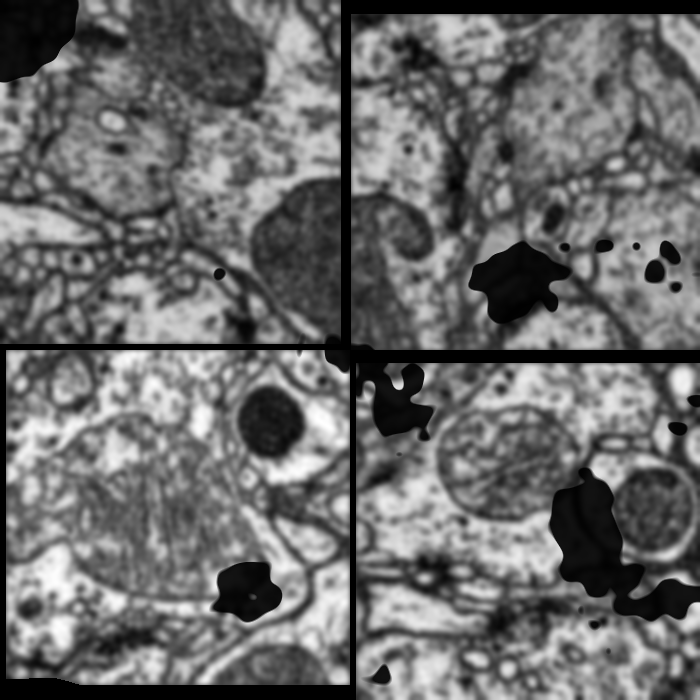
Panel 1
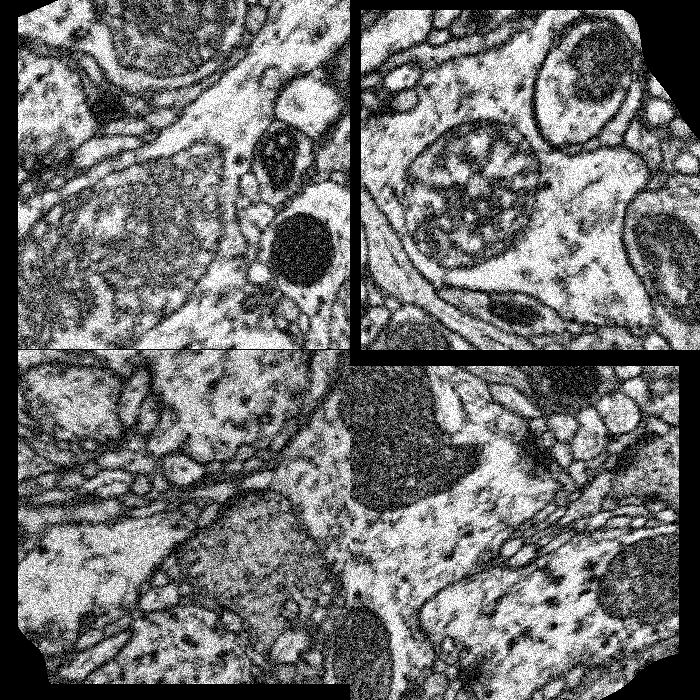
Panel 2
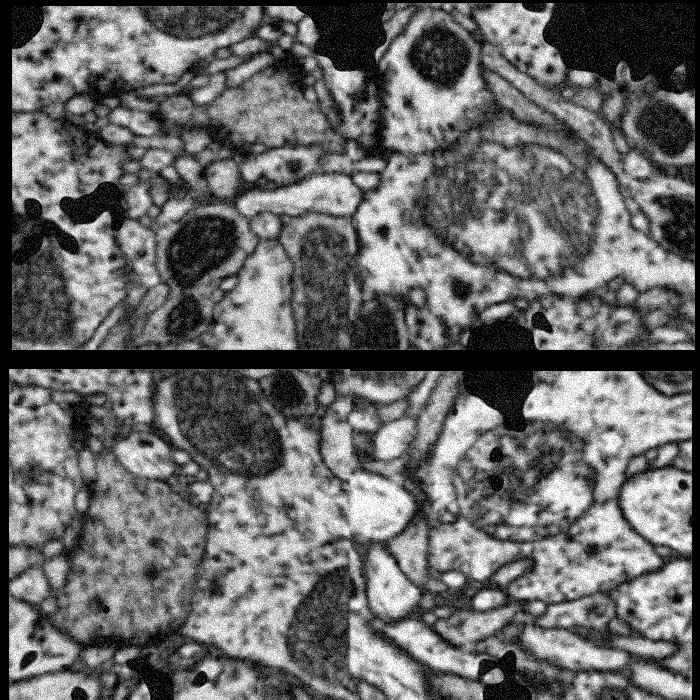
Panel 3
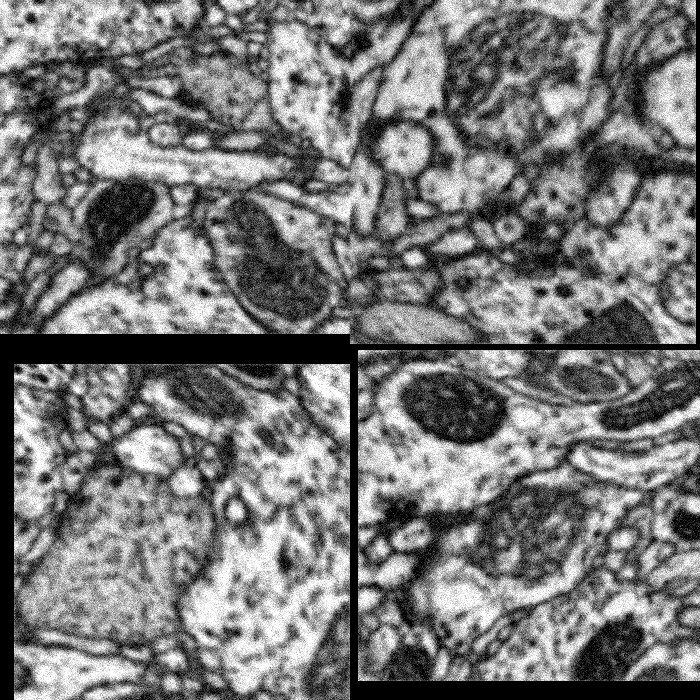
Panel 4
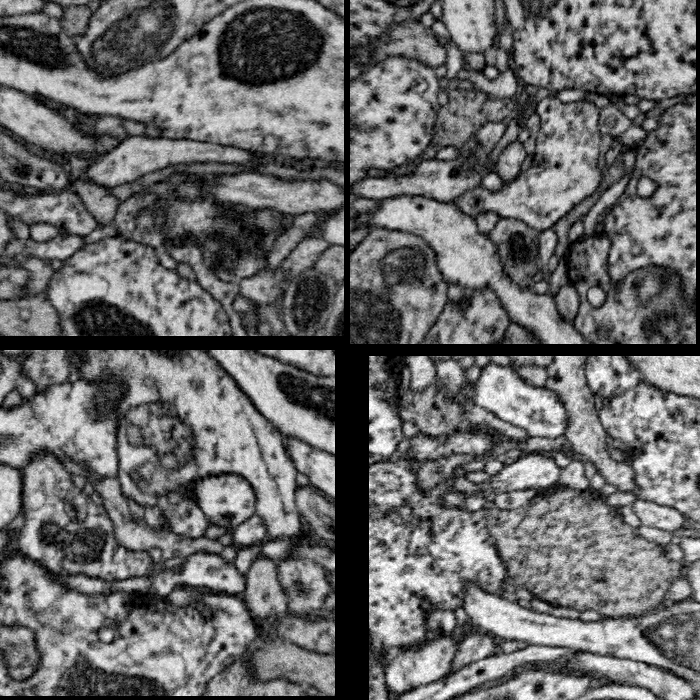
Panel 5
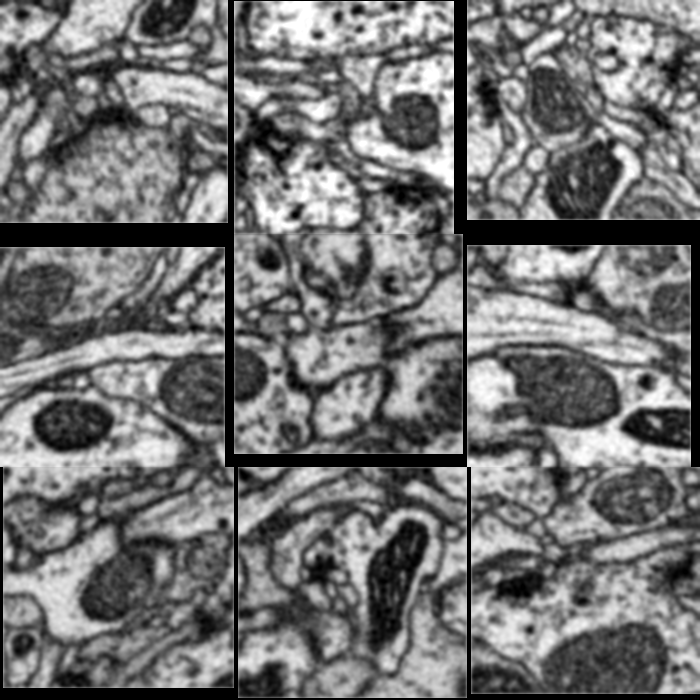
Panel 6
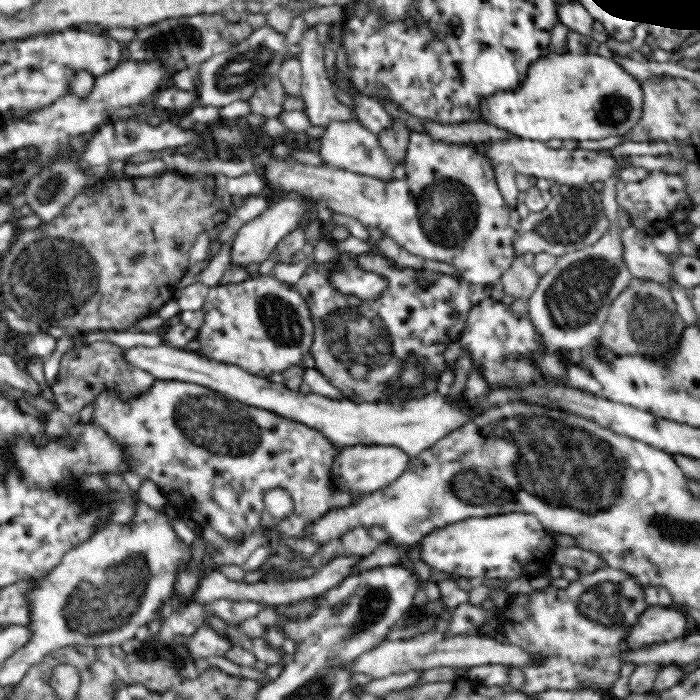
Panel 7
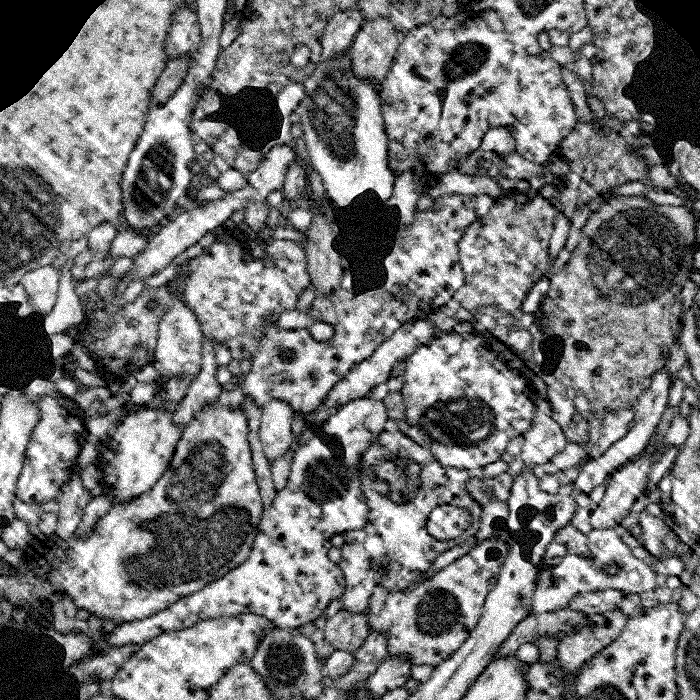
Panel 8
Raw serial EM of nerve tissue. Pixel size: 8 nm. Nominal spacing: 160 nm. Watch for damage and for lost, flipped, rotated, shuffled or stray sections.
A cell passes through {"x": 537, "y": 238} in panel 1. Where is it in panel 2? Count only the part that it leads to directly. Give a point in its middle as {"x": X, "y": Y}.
{"x": 621, "y": 414}

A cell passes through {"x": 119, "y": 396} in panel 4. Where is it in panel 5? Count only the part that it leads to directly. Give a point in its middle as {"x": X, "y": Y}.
{"x": 564, "y": 376}

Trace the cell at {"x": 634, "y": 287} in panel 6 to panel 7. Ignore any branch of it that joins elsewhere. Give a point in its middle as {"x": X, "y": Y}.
{"x": 648, "y": 321}

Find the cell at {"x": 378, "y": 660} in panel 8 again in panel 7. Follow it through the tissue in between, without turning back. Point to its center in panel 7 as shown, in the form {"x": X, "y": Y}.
{"x": 576, "y": 219}

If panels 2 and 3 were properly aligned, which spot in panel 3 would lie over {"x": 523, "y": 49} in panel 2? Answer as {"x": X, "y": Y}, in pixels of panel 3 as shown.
{"x": 627, "y": 563}

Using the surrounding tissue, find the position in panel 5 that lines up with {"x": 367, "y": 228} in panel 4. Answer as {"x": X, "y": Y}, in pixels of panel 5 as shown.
{"x": 276, "y": 563}

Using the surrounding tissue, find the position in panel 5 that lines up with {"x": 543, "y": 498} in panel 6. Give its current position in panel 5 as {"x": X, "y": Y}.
{"x": 155, "y": 529}

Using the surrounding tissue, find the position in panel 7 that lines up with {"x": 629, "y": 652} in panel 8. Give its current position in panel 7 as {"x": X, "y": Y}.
{"x": 358, "y": 19}

